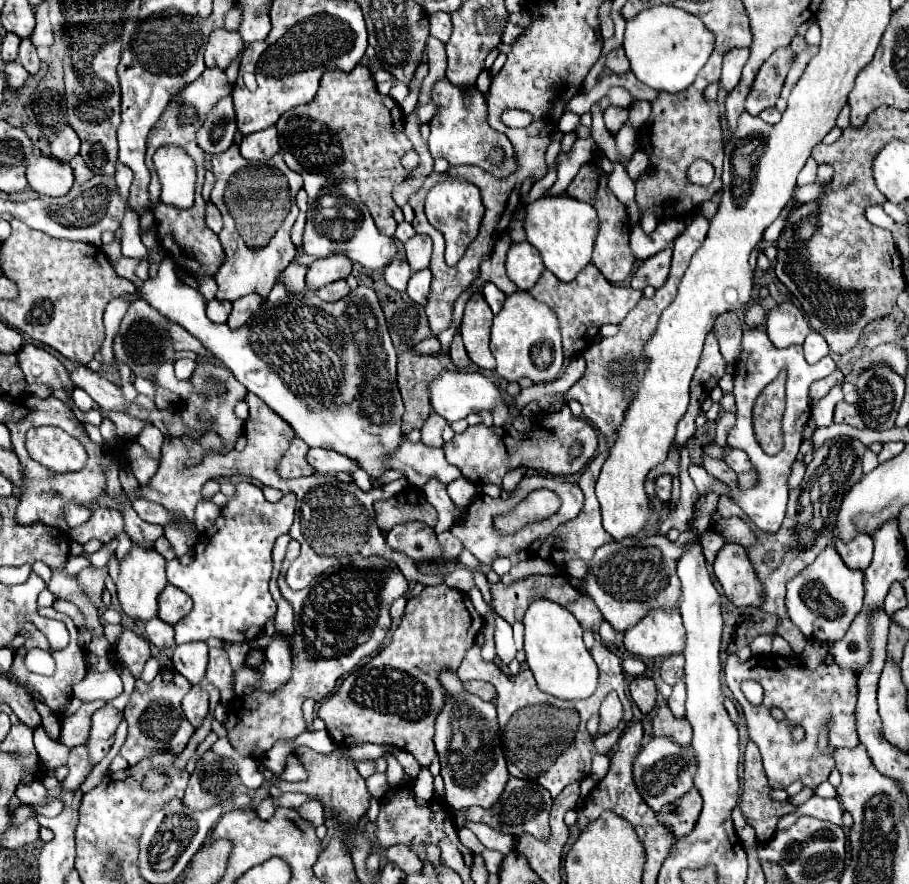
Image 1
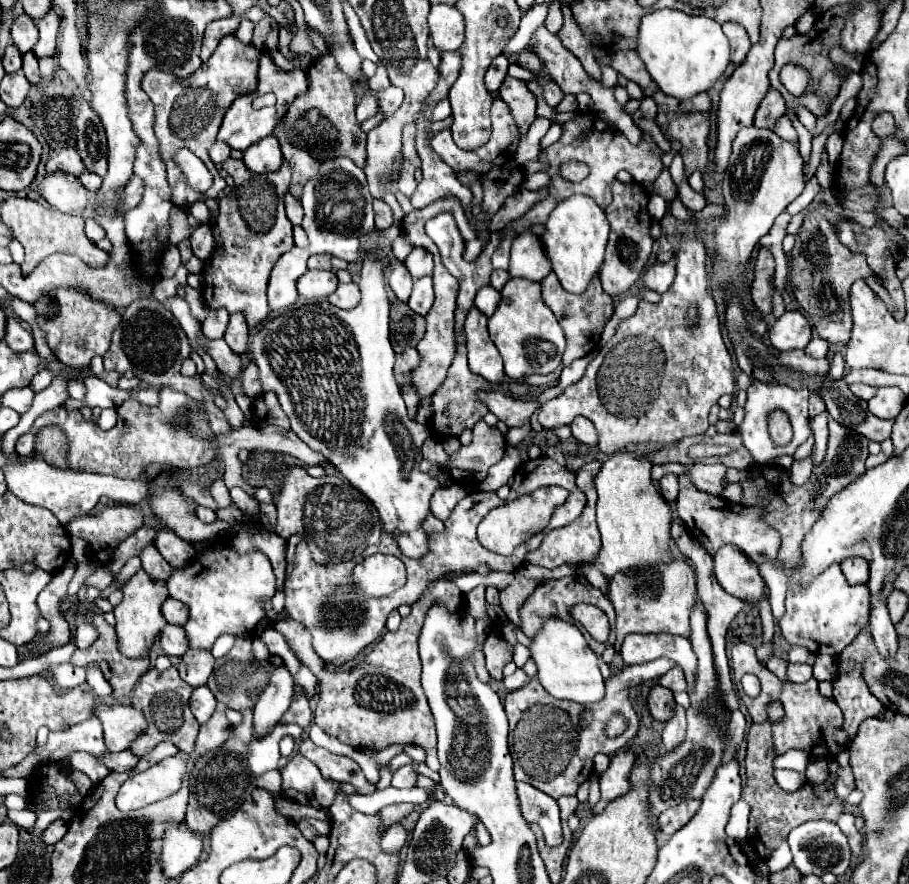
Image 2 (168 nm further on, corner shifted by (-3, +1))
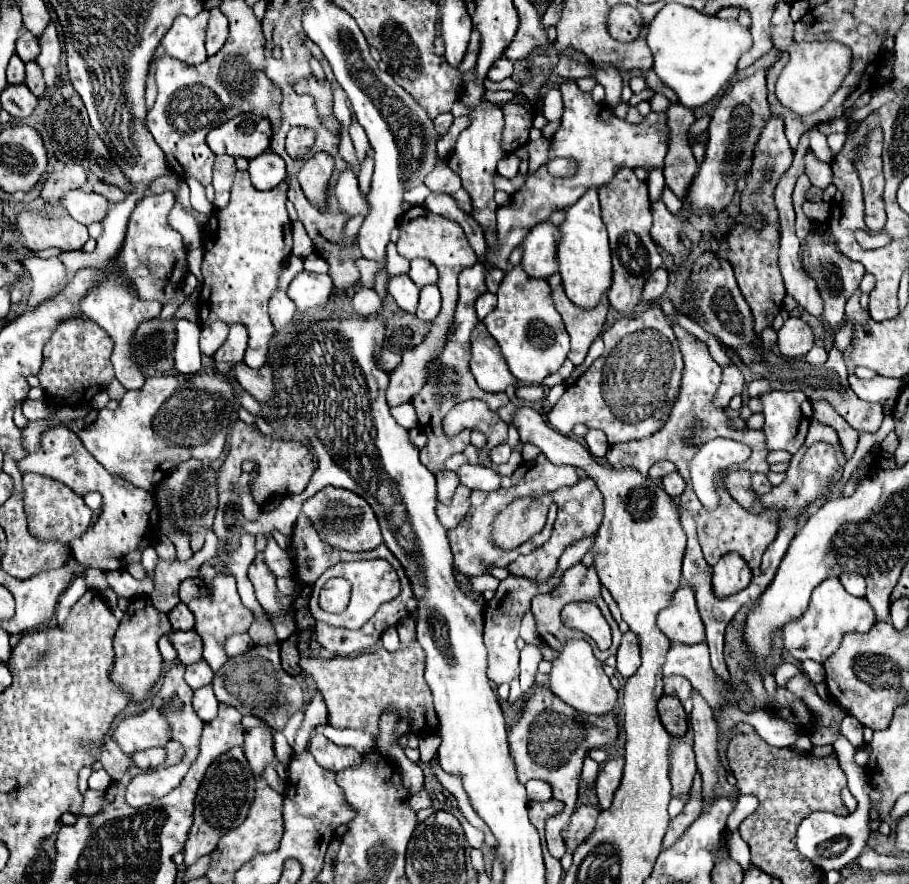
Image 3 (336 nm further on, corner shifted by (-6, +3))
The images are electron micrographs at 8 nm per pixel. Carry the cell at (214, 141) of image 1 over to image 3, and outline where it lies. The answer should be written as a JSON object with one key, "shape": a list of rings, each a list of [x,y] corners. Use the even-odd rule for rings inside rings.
{"shape":[[[219,155],[213,171],[213,187],[215,187],[215,209],[225,207],[229,203],[229,193],[235,175],[235,159],[229,155]]]}

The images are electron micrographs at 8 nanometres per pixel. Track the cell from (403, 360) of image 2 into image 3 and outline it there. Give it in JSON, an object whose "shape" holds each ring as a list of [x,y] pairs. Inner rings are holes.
{"shape":[[[383,349],[381,351],[381,359],[377,359],[377,367],[381,367],[383,371],[393,371],[397,365],[401,363],[401,355],[397,353],[391,353],[389,349]]]}

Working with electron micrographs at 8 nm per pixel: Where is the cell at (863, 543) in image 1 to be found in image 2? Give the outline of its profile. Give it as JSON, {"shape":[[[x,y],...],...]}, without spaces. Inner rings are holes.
{"shape":[[[850,557],[846,561],[840,563],[842,567],[842,573],[846,575],[848,583],[850,585],[856,585],[856,583],[868,583],[868,577],[870,577],[870,563],[862,557]]]}

